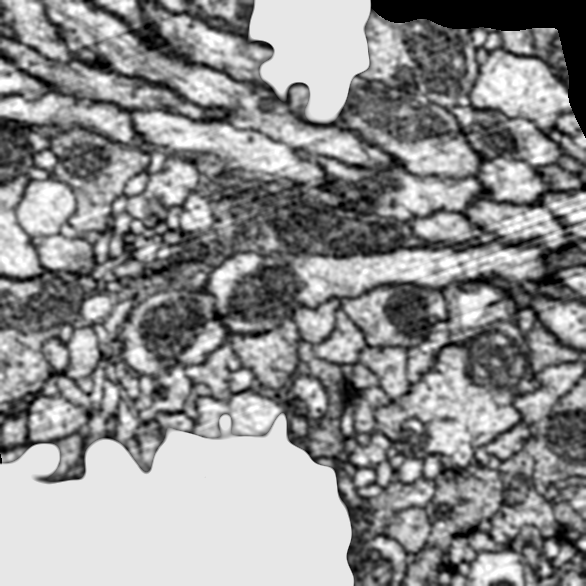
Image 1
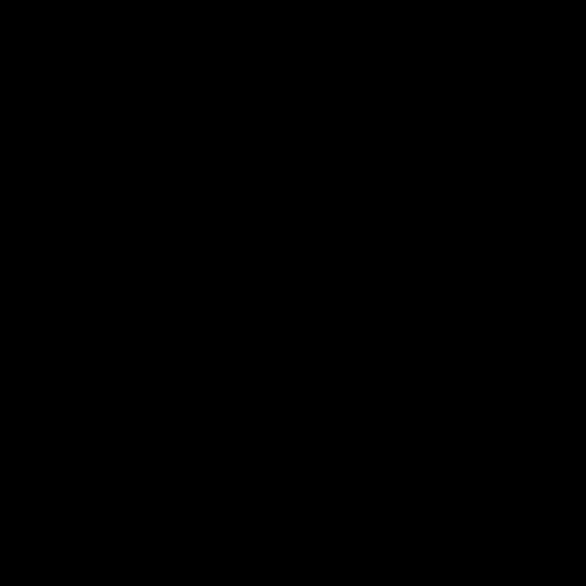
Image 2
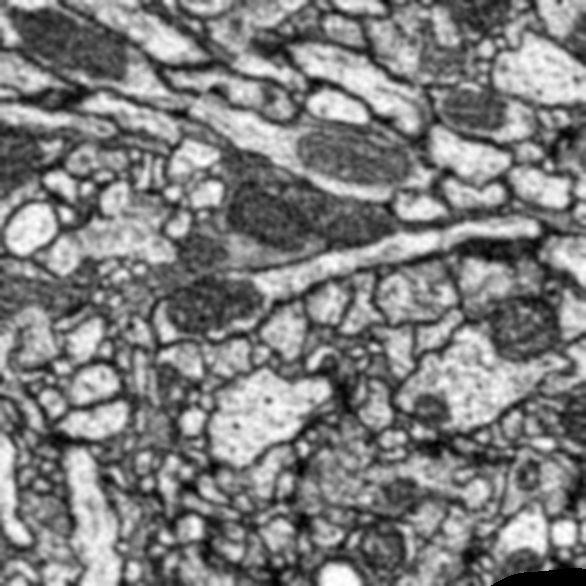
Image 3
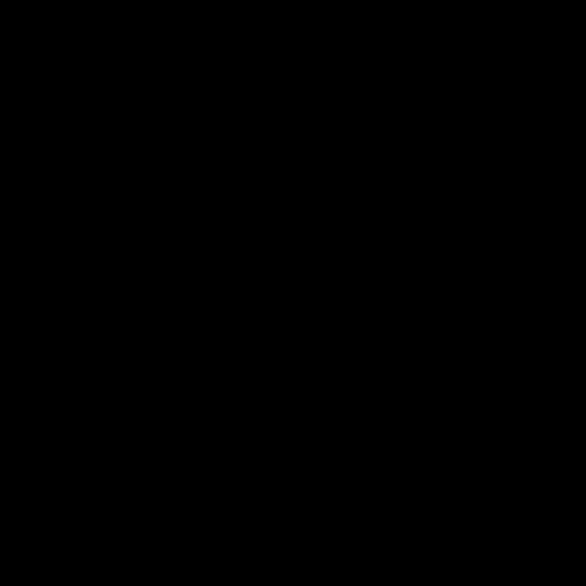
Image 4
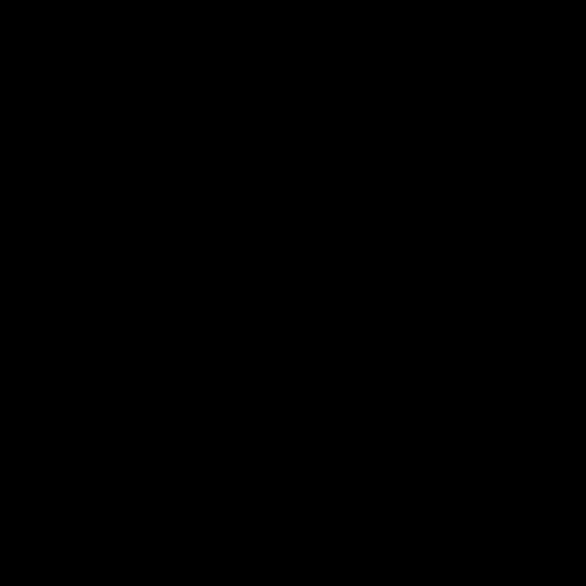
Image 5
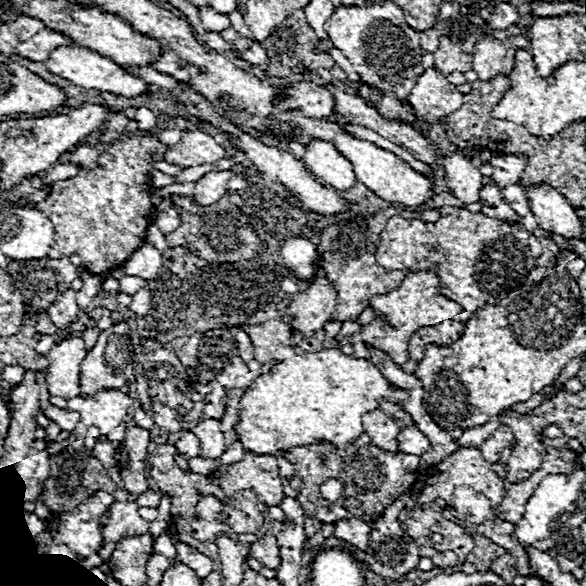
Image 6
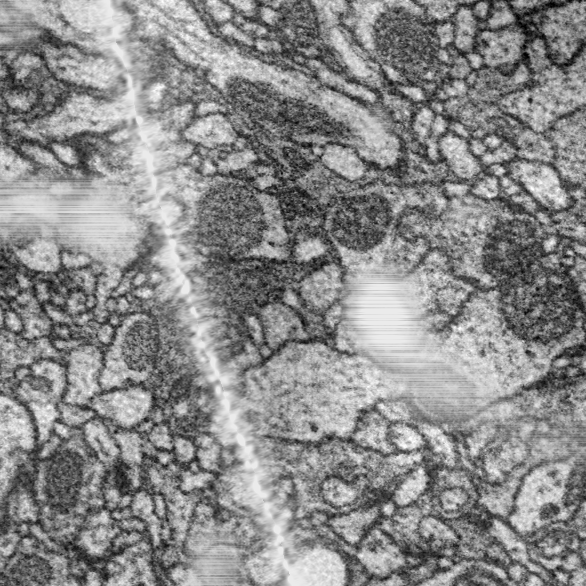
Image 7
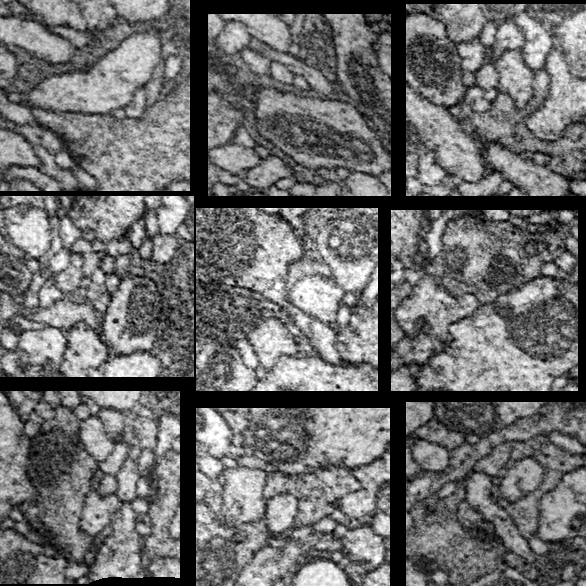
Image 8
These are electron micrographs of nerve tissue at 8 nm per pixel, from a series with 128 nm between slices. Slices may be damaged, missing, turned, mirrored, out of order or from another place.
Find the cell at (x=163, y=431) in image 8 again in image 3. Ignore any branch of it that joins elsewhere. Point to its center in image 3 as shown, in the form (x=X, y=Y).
(x=176, y=498)

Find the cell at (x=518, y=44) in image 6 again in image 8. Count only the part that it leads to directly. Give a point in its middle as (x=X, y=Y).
(x=516, y=79)

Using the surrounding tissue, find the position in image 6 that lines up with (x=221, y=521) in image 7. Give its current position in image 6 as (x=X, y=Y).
(x=229, y=507)

